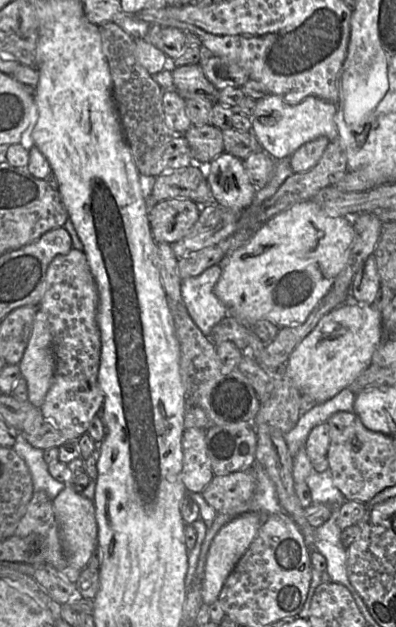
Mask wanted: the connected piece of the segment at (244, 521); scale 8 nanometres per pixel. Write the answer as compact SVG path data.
M248 511L242 513L230 522L223 525L214 536L206 559L206 566L201 587L202 600L205 604L211 605L218 600L221 589L236 566L237 562L243 556L258 529L266 521L269 515L259 512Z

